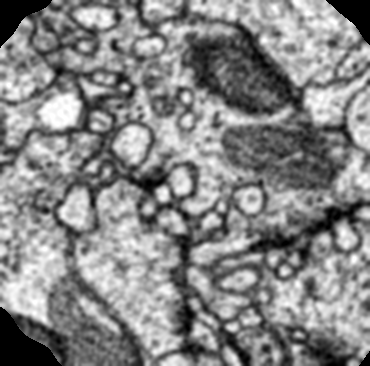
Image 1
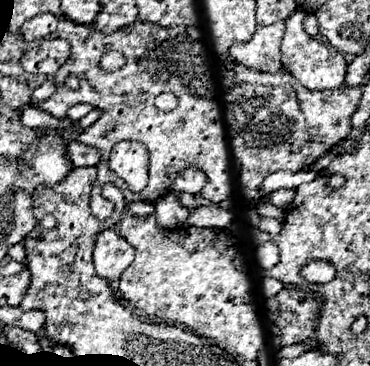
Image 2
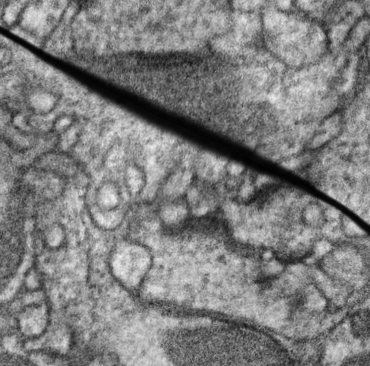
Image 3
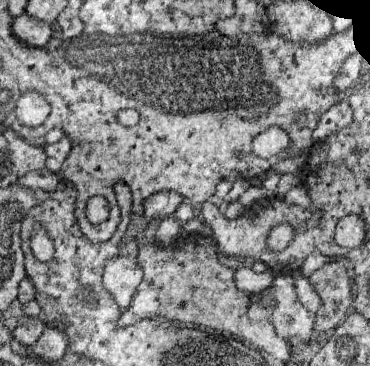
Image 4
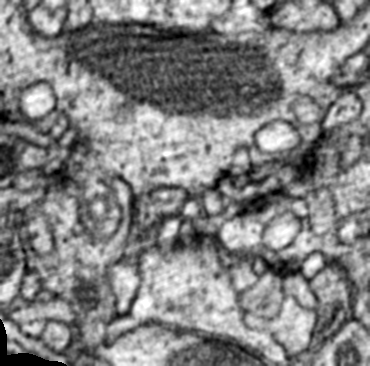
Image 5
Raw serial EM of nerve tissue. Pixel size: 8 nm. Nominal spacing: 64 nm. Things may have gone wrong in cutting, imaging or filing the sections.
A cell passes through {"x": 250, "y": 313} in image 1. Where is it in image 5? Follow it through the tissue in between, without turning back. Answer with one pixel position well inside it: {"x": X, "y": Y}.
{"x": 315, "y": 264}

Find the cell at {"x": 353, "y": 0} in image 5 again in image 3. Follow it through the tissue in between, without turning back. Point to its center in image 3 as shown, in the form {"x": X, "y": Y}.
{"x": 339, "y": 26}

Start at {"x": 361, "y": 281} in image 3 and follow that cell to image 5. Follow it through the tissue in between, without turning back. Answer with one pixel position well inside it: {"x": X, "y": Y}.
{"x": 332, "y": 304}

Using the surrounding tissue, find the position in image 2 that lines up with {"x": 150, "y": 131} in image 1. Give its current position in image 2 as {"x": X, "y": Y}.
{"x": 145, "y": 145}

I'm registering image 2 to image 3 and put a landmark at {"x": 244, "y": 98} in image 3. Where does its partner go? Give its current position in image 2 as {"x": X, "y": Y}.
{"x": 260, "y": 100}

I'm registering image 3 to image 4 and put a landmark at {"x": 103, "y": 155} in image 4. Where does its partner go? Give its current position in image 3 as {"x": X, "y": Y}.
{"x": 117, "y": 135}

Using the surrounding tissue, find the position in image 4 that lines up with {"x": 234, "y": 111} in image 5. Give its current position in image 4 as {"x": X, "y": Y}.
{"x": 233, "y": 113}

